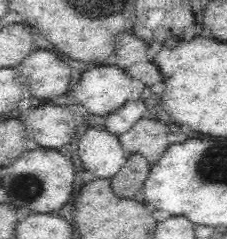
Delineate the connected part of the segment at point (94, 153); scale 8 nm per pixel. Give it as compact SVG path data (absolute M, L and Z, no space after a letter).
M90 120L90 129L78 139L77 151L84 167L96 179L112 179L126 163L119 136Z

